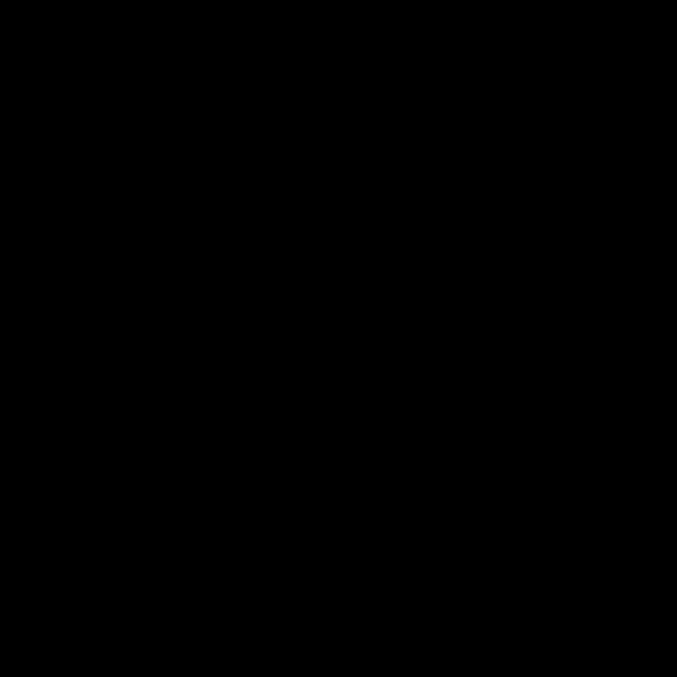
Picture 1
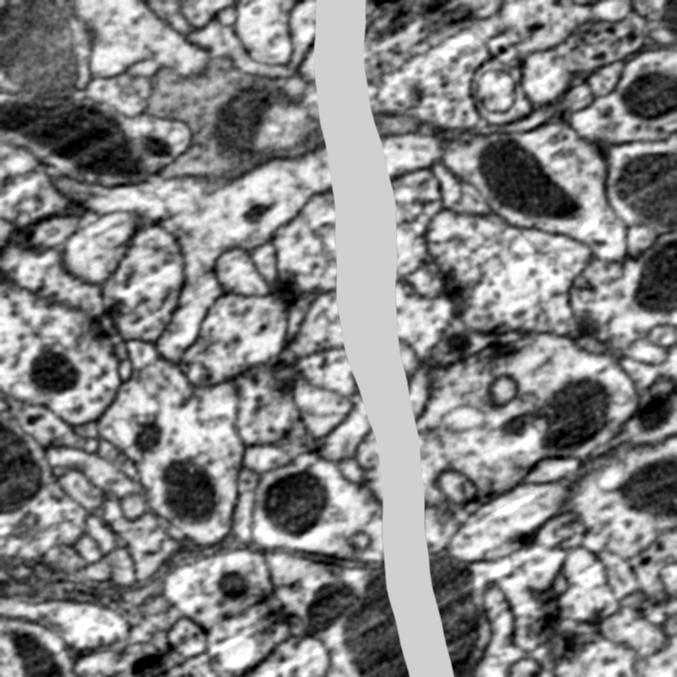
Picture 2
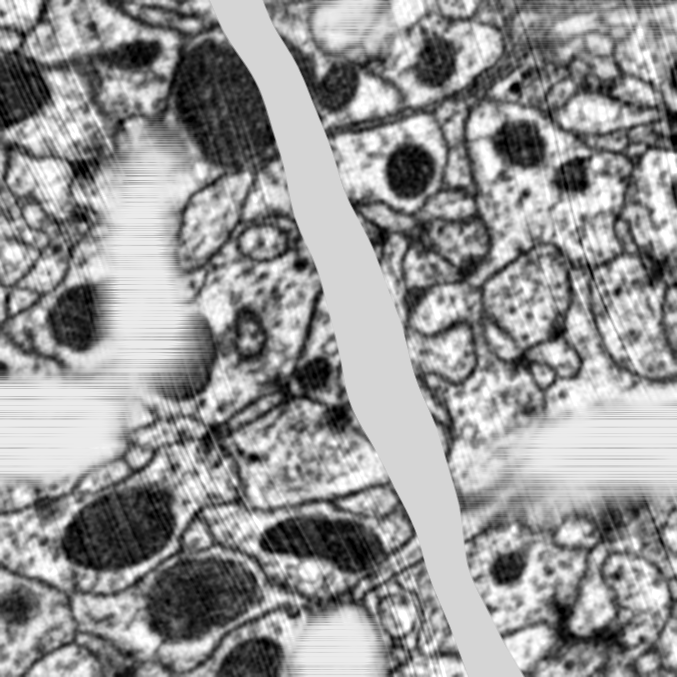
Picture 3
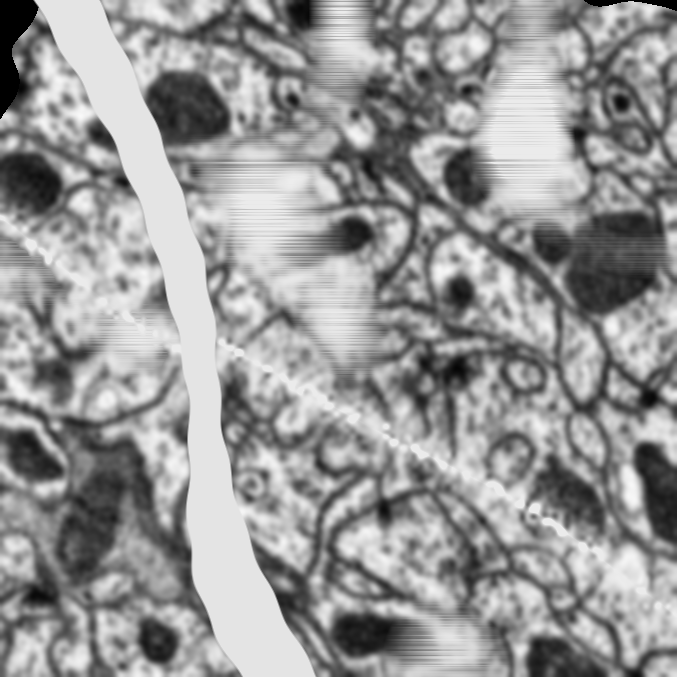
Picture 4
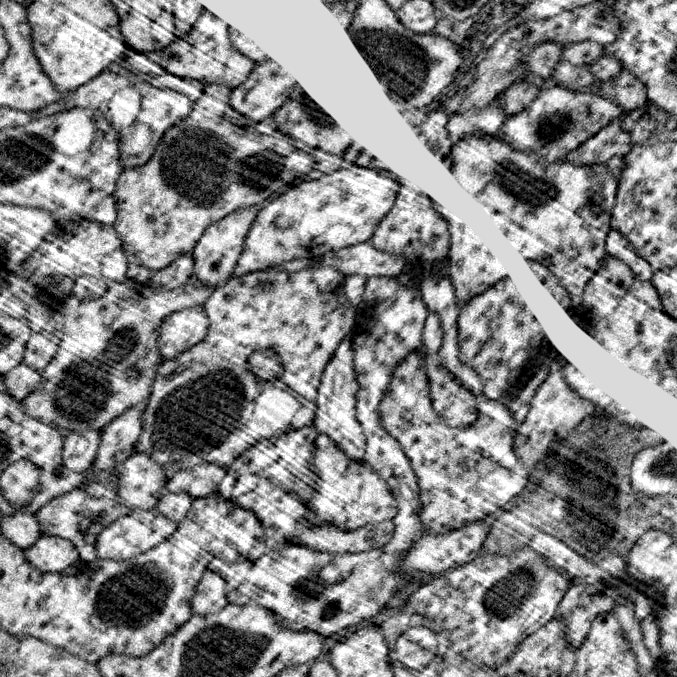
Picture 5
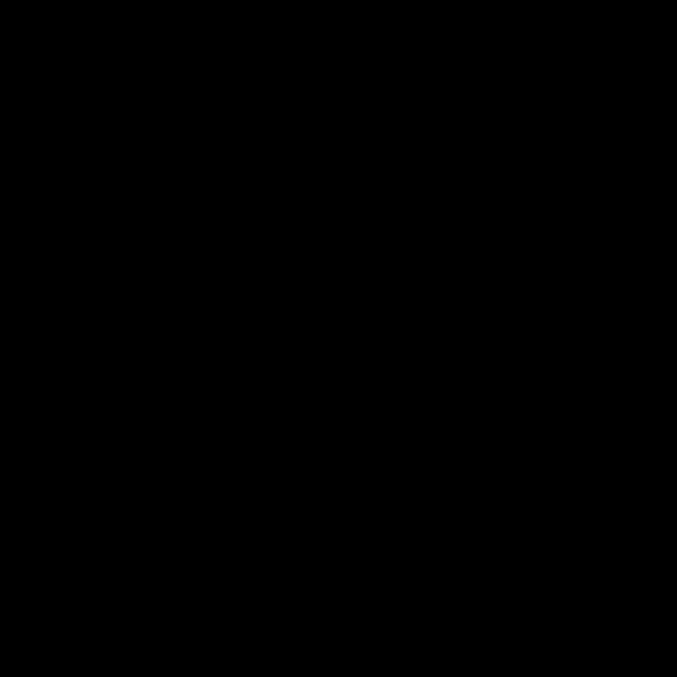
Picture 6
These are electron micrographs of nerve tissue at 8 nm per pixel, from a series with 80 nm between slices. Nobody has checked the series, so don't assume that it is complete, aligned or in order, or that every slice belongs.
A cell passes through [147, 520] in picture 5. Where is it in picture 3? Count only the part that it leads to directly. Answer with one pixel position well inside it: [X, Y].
[108, 475]

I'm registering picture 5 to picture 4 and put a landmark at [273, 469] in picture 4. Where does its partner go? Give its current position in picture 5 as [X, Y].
[467, 448]

